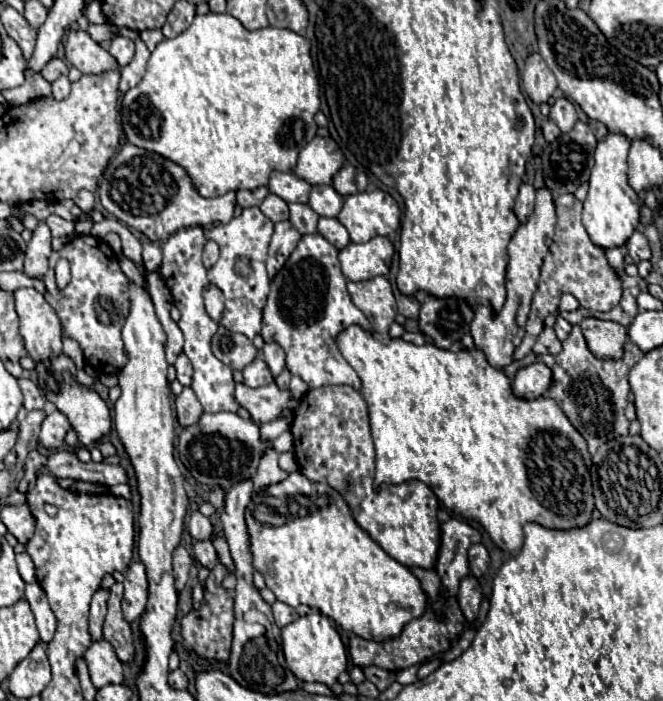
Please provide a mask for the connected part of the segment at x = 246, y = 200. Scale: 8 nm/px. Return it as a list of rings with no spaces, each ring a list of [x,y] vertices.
[[[262,186],[255,190],[239,190],[239,192],[237,192],[237,204],[239,204],[241,208],[259,206],[269,193],[267,186]]]

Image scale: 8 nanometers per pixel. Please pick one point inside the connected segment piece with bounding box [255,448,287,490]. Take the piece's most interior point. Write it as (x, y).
(268, 471)

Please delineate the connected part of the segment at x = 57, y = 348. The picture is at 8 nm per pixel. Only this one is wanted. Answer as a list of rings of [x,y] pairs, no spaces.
[[[21,288],[15,292],[15,306],[27,354],[35,362],[57,358],[63,352],[63,336],[59,318],[45,296],[35,288]]]

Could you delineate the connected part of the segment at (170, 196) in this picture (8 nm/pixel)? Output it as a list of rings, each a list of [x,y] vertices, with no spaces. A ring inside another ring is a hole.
[[[123,144],[117,156],[105,168],[99,184],[99,200],[111,216],[129,228],[139,230],[151,242],[165,242],[181,228],[209,226],[215,220],[229,222],[235,208],[235,192],[227,192],[219,198],[201,198],[181,166],[133,144]]]

